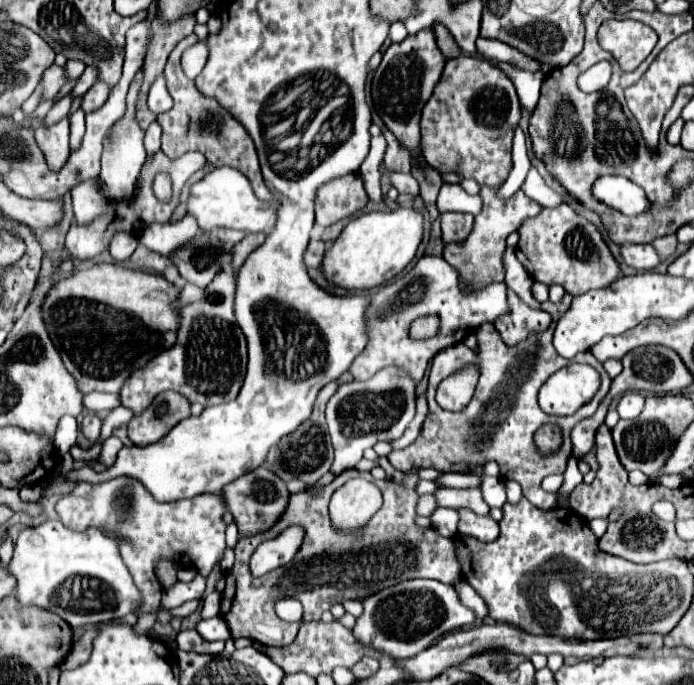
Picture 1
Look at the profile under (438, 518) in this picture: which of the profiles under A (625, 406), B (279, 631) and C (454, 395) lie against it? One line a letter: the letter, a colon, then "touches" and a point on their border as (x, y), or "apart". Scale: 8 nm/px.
A: apart
B: touches (441, 534)
C: apart

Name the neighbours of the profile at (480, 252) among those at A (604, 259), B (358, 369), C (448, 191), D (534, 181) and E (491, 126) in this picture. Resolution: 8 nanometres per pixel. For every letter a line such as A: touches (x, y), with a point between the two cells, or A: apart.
A: touches (529, 217)
B: touches (459, 278)
C: touches (481, 205)
D: touches (531, 198)
E: touches (490, 185)

